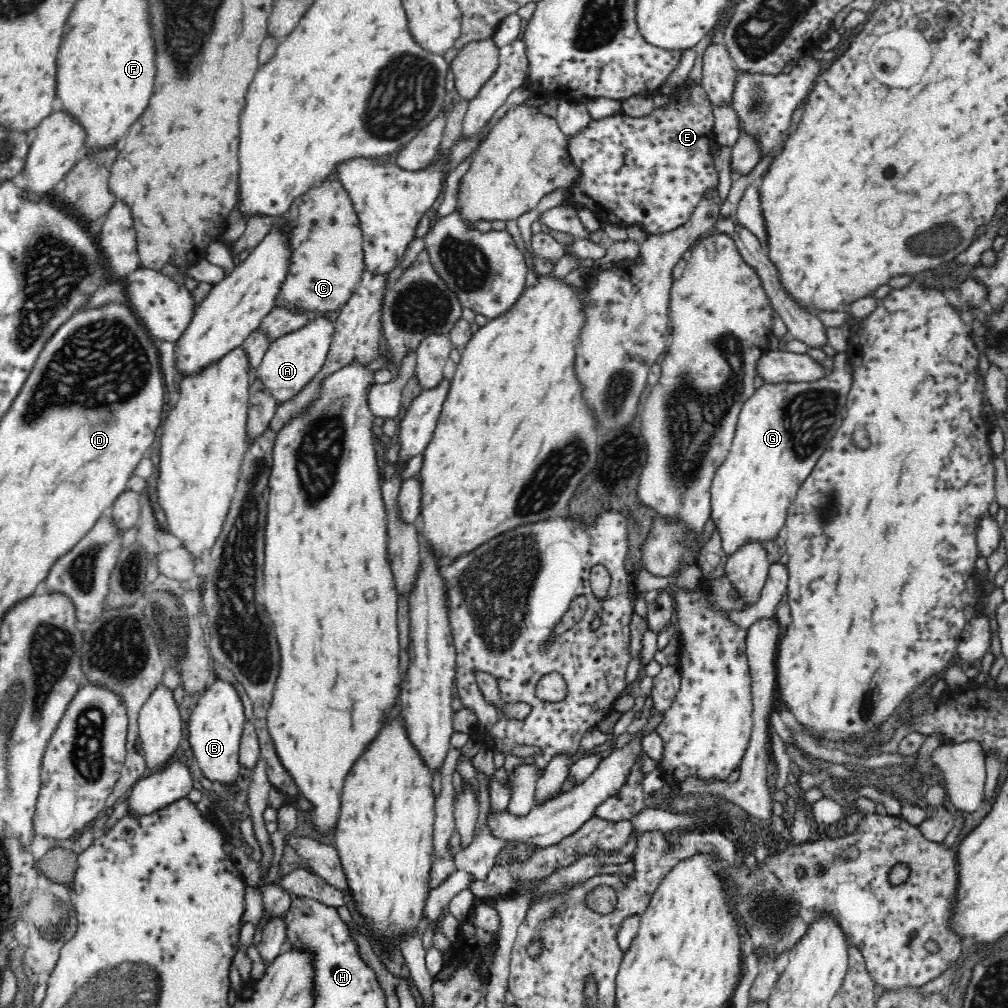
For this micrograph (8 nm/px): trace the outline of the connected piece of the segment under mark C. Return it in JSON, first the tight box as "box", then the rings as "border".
{"box":[274,180,364,313],"border":[[[326,180],[295,198],[288,212],[281,217],[274,217],[274,223],[278,221],[280,223],[292,221],[295,226],[292,263],[281,294],[284,295],[286,301],[311,312],[324,313],[336,310],[352,296],[352,292],[360,280],[361,272],[364,270],[362,230],[352,201],[349,200],[349,194],[337,180]]]}

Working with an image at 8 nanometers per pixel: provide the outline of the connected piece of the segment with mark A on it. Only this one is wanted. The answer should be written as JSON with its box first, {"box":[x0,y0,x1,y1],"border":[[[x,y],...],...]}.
{"box":[258,316,334,404],"border":[[[326,316],[313,317],[308,324],[271,340],[259,366],[258,376],[279,404],[298,394],[323,369],[331,348],[334,326]]]}

